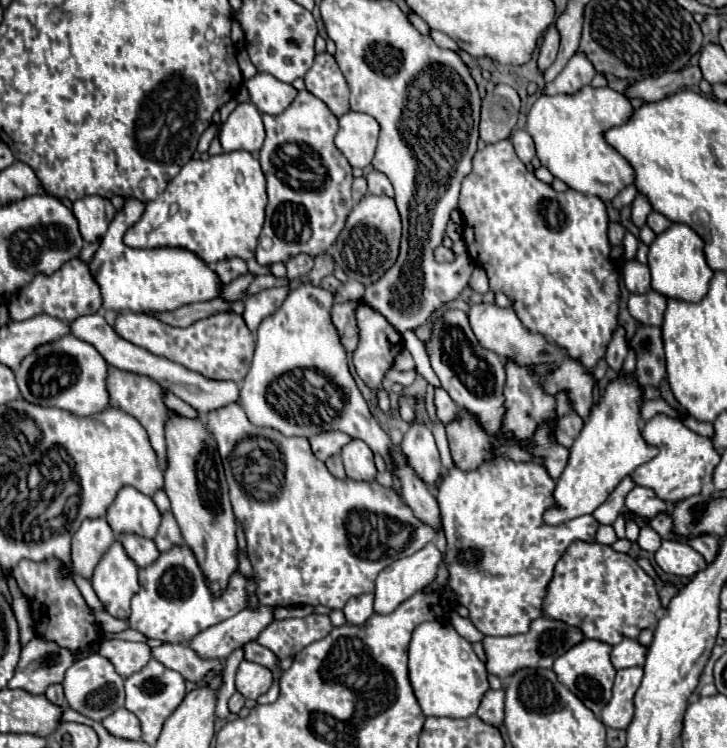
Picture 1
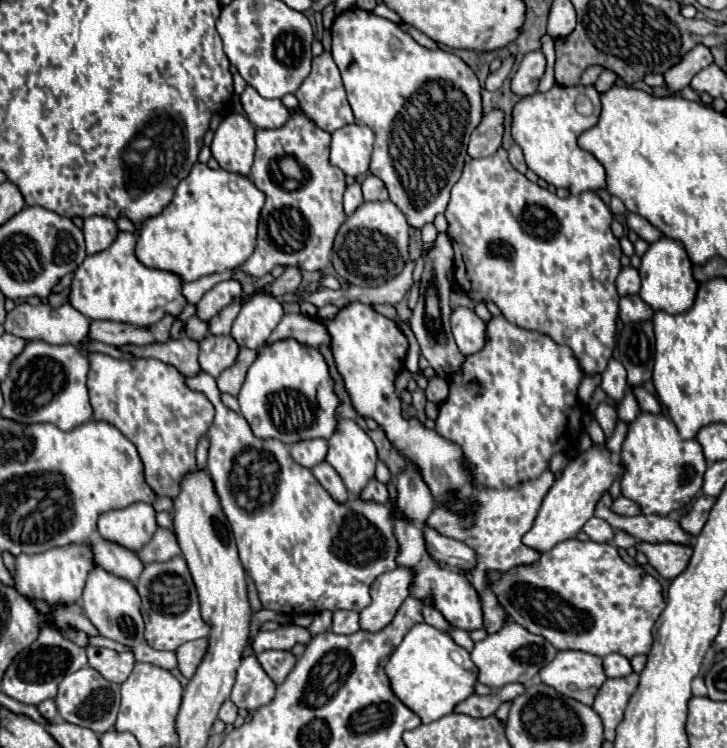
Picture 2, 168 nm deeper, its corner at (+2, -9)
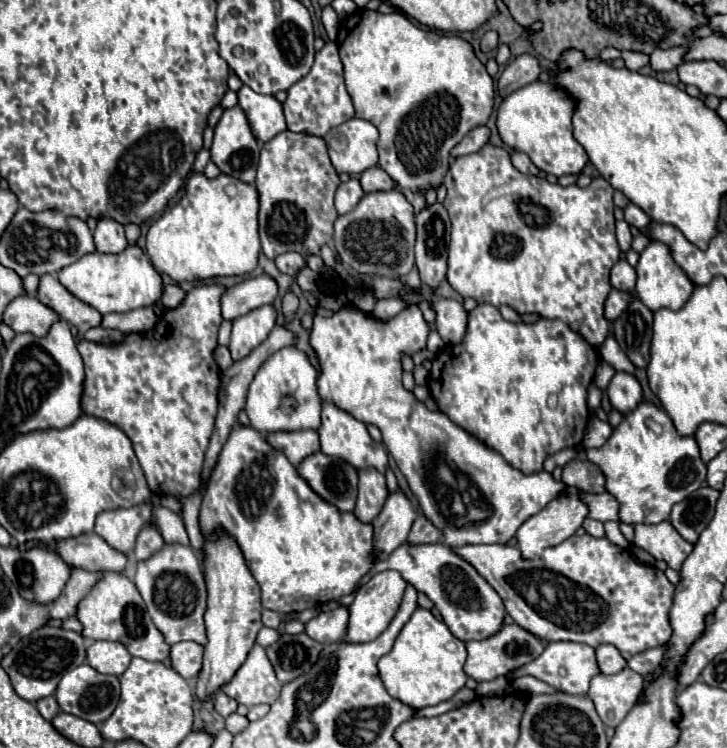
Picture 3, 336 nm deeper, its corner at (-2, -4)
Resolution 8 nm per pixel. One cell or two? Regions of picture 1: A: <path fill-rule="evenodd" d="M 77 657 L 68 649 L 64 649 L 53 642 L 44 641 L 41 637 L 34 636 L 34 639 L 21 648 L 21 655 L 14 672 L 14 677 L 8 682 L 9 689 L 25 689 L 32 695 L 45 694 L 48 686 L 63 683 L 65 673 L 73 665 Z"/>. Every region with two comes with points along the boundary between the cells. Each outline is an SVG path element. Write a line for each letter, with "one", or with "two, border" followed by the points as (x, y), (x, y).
A: one

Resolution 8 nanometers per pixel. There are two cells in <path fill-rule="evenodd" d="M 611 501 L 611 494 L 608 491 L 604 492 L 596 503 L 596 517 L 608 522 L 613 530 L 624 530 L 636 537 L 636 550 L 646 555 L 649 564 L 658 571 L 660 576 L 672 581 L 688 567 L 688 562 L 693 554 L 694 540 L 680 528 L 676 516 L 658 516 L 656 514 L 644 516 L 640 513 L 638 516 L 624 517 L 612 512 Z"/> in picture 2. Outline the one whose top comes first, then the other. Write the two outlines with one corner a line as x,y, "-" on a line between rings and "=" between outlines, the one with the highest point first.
606,491
596,503
595,515
612,526
613,530
624,530
641,542
674,542
692,545
694,540
688,536
677,522
676,516
638,516
624,517
612,512
611,494
=
637,541
635,548
646,555
649,564
658,571
660,576
671,581
688,567
693,554
692,545
674,542

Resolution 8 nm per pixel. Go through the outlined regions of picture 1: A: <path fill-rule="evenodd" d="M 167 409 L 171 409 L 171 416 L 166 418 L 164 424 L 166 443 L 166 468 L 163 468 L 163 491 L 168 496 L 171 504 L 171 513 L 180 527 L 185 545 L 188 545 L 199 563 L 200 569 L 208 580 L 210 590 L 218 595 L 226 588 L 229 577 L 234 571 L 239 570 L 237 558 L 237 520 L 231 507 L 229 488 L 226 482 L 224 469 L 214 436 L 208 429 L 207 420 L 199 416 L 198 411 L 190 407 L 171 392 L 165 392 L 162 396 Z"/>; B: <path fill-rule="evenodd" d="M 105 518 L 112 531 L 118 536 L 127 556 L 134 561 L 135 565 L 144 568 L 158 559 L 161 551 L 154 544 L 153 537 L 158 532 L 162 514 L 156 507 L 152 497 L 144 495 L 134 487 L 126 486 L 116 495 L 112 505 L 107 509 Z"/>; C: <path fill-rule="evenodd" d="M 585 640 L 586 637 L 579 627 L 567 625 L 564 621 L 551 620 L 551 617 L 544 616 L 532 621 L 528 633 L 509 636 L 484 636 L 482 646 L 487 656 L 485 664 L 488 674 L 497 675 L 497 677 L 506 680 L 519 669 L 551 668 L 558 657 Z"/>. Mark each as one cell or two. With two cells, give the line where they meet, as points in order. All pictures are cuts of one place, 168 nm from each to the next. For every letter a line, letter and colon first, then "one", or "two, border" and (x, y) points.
A: two, border (172, 413), (176, 411), (186, 416), (199, 416)
B: two, border (117, 535), (124, 532), (134, 532), (152, 538)
C: one

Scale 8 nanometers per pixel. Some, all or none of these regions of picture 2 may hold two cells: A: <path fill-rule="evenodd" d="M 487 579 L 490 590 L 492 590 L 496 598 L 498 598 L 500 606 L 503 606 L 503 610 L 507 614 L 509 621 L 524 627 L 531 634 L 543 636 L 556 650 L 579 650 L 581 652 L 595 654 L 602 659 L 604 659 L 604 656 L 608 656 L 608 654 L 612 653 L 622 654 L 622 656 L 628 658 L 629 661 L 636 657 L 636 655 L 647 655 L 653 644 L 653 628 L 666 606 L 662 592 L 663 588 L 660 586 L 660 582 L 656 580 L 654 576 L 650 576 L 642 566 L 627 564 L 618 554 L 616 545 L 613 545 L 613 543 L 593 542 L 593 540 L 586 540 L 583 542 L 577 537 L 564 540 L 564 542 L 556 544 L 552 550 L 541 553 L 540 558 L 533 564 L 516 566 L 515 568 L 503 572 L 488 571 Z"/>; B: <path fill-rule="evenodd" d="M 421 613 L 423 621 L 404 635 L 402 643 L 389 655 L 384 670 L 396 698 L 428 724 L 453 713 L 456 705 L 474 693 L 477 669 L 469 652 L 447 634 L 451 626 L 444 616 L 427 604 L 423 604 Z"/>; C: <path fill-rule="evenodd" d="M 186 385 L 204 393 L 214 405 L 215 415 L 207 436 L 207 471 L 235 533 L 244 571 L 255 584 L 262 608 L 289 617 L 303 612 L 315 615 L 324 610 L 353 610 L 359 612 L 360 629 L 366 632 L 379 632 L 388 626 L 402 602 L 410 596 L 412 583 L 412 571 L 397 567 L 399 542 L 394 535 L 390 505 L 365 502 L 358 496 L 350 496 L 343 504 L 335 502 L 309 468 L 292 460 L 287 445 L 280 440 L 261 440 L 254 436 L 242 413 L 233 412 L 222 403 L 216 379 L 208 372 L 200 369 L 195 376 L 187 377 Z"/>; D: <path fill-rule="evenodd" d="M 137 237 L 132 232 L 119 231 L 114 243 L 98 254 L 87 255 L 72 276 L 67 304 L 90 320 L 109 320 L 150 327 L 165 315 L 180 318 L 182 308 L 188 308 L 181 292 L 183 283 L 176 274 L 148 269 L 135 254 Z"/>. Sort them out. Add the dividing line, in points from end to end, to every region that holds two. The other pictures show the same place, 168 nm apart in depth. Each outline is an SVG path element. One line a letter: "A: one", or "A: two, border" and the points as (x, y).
A: one
B: two, border (422, 621), (434, 626), (446, 632)
C: two, border (396, 567), (384, 571), (369, 586), (370, 600), (359, 613)
D: one

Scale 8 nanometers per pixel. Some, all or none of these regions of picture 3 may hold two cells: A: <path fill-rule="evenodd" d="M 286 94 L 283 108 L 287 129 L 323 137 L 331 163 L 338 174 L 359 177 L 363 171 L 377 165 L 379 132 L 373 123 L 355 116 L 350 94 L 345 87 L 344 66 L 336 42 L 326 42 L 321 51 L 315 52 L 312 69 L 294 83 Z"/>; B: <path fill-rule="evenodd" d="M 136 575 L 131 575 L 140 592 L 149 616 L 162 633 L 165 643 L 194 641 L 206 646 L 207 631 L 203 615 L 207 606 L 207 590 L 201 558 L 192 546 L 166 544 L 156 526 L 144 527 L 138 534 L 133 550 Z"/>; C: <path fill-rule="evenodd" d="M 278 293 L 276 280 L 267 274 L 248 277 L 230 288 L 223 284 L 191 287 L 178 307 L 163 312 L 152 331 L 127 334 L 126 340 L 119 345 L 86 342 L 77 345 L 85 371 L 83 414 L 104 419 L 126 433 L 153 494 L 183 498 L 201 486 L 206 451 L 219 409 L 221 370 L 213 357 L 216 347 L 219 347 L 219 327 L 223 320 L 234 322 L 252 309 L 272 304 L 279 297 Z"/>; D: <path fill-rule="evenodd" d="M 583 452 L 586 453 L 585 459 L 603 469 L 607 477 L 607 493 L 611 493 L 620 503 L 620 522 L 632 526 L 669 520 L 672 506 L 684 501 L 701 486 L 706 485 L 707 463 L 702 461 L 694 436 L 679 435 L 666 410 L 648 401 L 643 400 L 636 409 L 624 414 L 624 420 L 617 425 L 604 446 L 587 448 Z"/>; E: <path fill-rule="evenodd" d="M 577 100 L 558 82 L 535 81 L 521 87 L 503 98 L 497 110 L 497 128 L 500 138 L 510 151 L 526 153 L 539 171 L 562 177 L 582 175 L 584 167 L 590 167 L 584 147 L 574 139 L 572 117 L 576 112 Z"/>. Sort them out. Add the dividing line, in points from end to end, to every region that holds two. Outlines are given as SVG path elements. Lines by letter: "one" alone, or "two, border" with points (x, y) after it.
A: two, border (354, 116), (334, 126), (323, 138)
B: two, border (167, 544), (147, 558), (135, 561)
C: two, border (227, 288), (220, 299), (220, 313), (223, 319)
D: one
E: one

